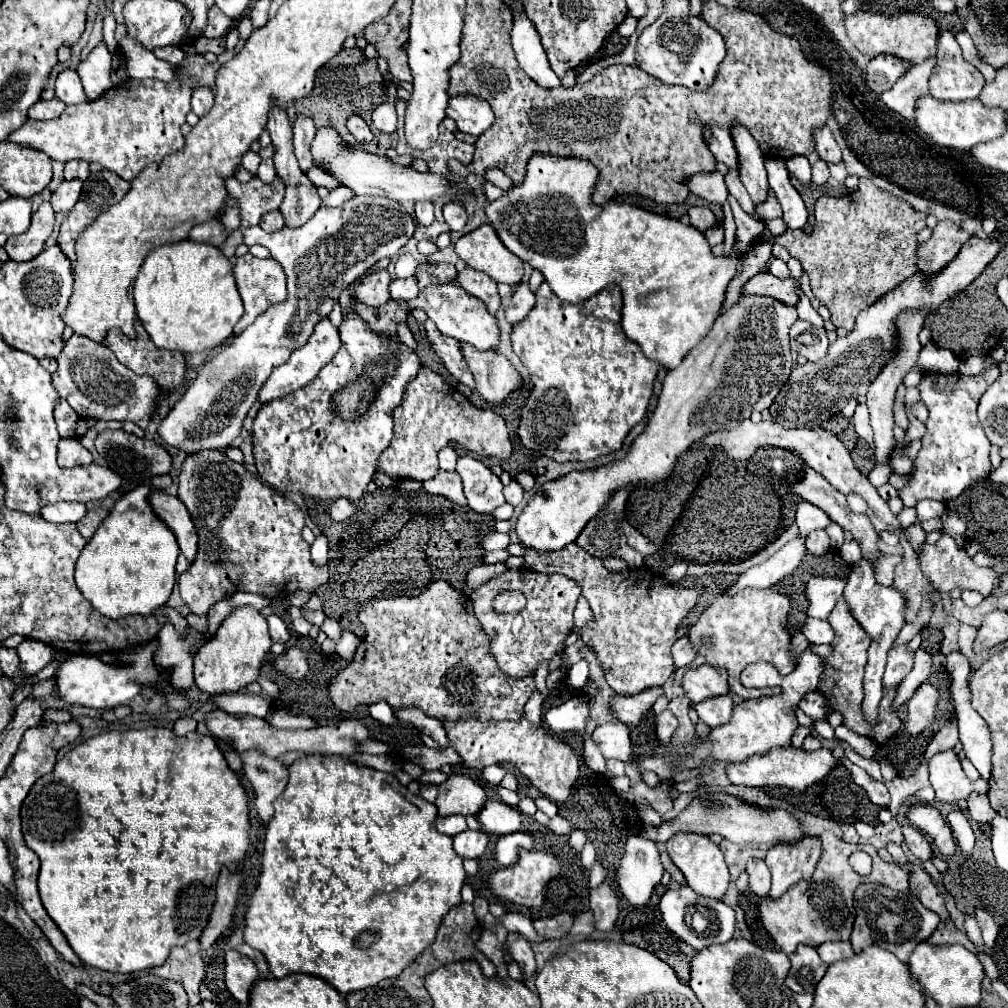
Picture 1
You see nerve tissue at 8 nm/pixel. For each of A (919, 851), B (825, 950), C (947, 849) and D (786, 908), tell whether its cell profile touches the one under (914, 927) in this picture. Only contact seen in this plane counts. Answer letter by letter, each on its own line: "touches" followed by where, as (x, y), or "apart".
A: apart
B: touches (851, 946)
C: apart
D: touches (871, 883)

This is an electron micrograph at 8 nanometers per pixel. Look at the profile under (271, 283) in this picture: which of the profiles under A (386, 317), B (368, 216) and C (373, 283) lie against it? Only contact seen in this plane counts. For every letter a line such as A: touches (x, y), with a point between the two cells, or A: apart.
A: apart
B: touches (273, 304)
C: apart

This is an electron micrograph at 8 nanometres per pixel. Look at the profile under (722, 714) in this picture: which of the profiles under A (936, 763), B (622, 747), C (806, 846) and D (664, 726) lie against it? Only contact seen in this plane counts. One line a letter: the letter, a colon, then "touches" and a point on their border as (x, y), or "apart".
A: apart
B: apart
C: apart
D: apart

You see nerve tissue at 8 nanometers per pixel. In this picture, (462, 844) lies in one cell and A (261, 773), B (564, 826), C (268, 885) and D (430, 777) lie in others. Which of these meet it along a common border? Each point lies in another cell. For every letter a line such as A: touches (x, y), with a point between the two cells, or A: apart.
A: apart
B: apart
C: touches (455, 850)
D: apart

